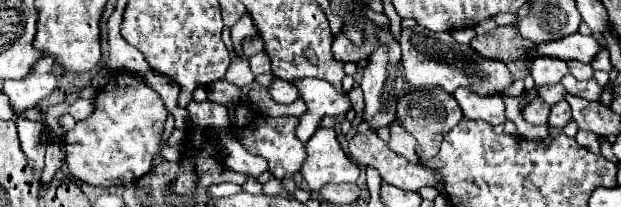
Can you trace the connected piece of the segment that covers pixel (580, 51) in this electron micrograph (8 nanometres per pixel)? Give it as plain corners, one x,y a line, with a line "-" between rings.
579,32
565,36
561,40
537,44
537,52
543,56
559,60
579,60
579,62
591,62
599,50
601,46
593,36
583,36

